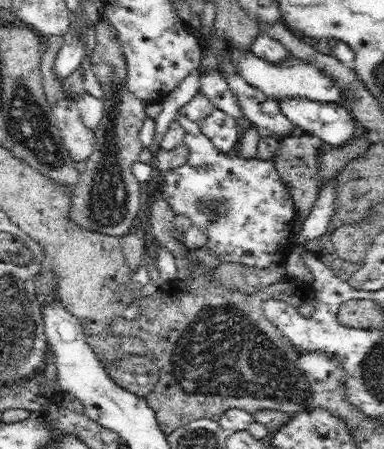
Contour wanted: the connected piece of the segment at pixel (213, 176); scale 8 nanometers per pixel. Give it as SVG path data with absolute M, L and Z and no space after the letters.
M178 113L177 121L185 130L183 142L189 148L188 160L167 170L156 198L165 198L175 215L185 215L209 241L205 249L220 257L222 263L240 263L265 269L284 265L294 249L299 211L287 191L274 160L245 158L217 150L215 144L195 121Z

